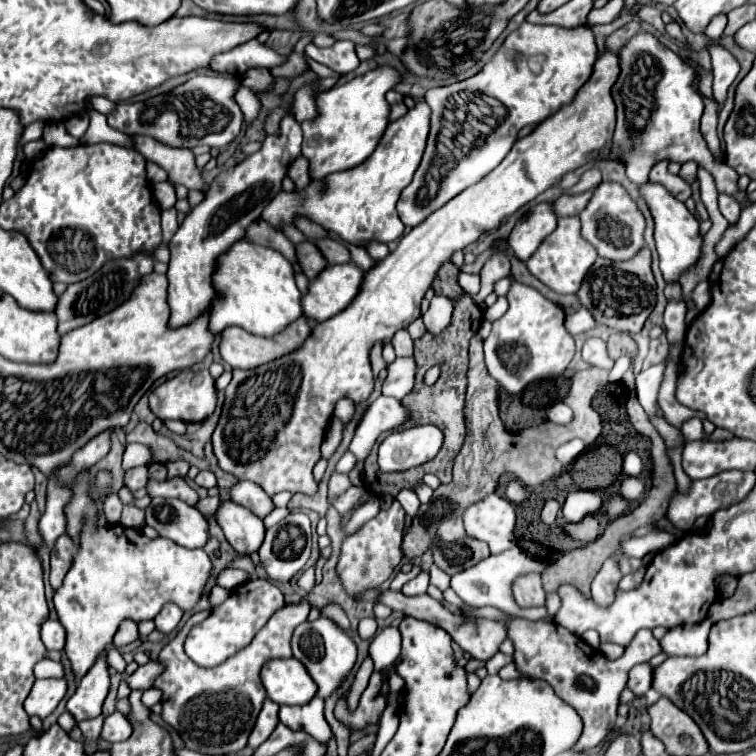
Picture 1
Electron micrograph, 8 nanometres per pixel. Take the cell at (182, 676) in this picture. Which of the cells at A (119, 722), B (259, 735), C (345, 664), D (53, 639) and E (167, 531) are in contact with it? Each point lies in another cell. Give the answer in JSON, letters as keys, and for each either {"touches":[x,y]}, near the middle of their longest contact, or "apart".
{"A":"apart","B":{"touches":[255,721]},"C":{"touches":[291,636]},"D":"apart","E":"apart"}

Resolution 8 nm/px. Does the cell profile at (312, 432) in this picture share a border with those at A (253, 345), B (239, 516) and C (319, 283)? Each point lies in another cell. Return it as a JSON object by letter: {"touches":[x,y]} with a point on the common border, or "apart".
{"A":{"touches":[276,358]},"B":"apart","C":{"touches":[351,301]}}

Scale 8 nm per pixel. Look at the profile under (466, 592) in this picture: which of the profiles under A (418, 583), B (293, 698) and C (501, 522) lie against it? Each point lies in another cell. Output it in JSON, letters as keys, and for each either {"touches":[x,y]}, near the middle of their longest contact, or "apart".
{"A":"apart","B":"apart","C":{"touches":[503,550]}}

